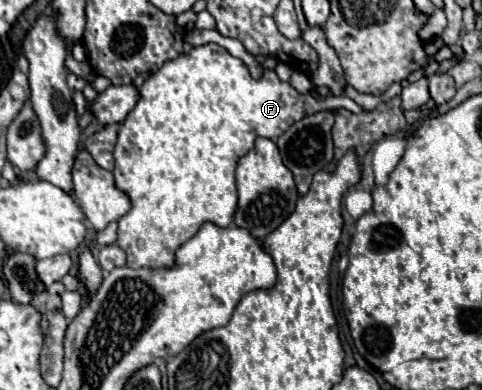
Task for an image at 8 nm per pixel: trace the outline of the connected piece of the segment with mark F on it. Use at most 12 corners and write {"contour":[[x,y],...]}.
{"contour":[[218,44],[156,70],[120,126],[130,268],[230,226],[236,166],[320,110]]}

